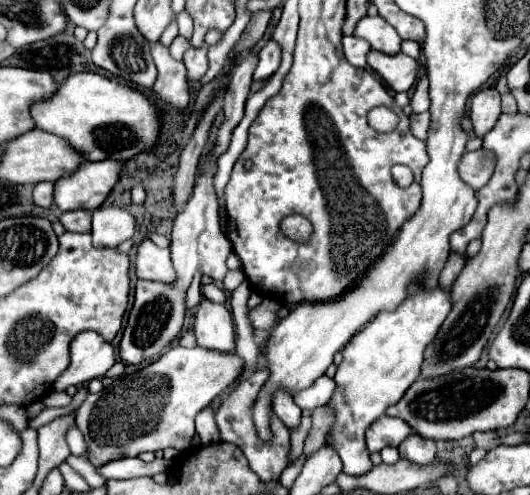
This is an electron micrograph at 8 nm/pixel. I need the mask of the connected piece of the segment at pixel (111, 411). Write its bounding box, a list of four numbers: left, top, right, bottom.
[77,346,243,468]

